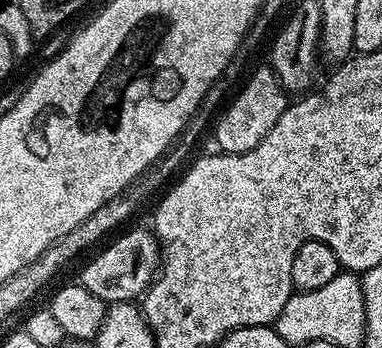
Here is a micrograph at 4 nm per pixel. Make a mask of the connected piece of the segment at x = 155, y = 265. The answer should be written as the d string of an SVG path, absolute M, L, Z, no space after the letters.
M133 229L118 241L111 242L102 253L94 252L94 257L81 269L79 284L106 303L136 302L153 284L163 261L163 249L158 238L146 229Z

